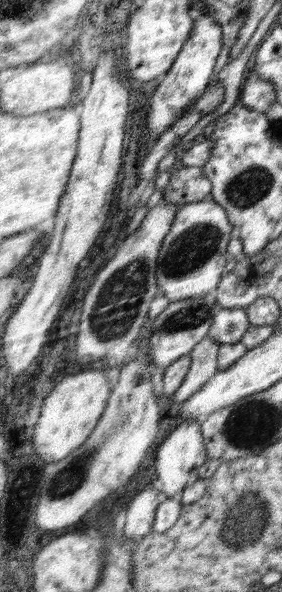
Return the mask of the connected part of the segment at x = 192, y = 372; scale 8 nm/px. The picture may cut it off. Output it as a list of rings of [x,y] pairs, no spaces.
[[[208,337],[194,347],[194,351],[190,353],[191,365],[186,378],[172,395],[175,402],[190,400],[220,370],[217,367],[218,347],[218,343]]]

